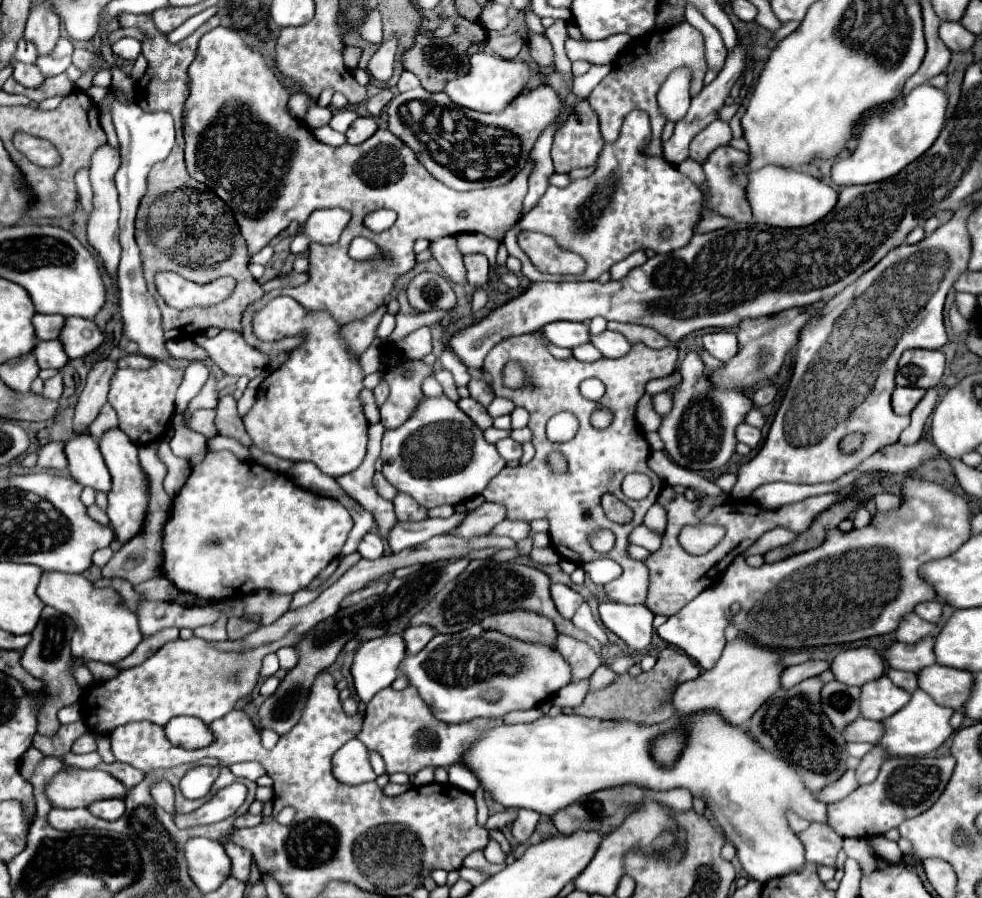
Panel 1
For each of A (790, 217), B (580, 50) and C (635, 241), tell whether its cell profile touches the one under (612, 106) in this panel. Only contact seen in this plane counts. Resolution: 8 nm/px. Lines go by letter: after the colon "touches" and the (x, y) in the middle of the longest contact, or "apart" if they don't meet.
A: apart
B: touches (622, 51)
C: touches (650, 128)

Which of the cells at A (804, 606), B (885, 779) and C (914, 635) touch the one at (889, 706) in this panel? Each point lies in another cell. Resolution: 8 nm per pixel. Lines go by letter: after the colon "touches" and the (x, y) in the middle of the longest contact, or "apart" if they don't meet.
A: apart
B: apart
C: apart

